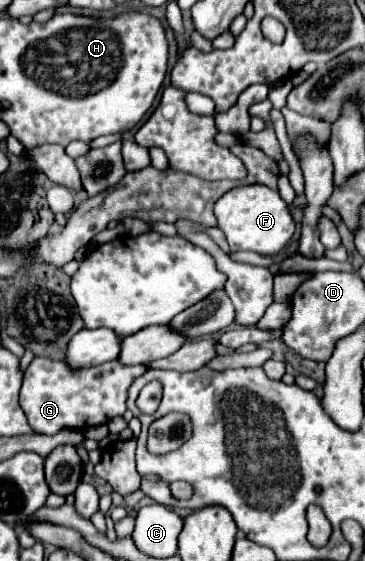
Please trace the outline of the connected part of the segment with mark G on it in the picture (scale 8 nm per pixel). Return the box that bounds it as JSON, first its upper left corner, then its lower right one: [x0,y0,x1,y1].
[21,358,145,434]

